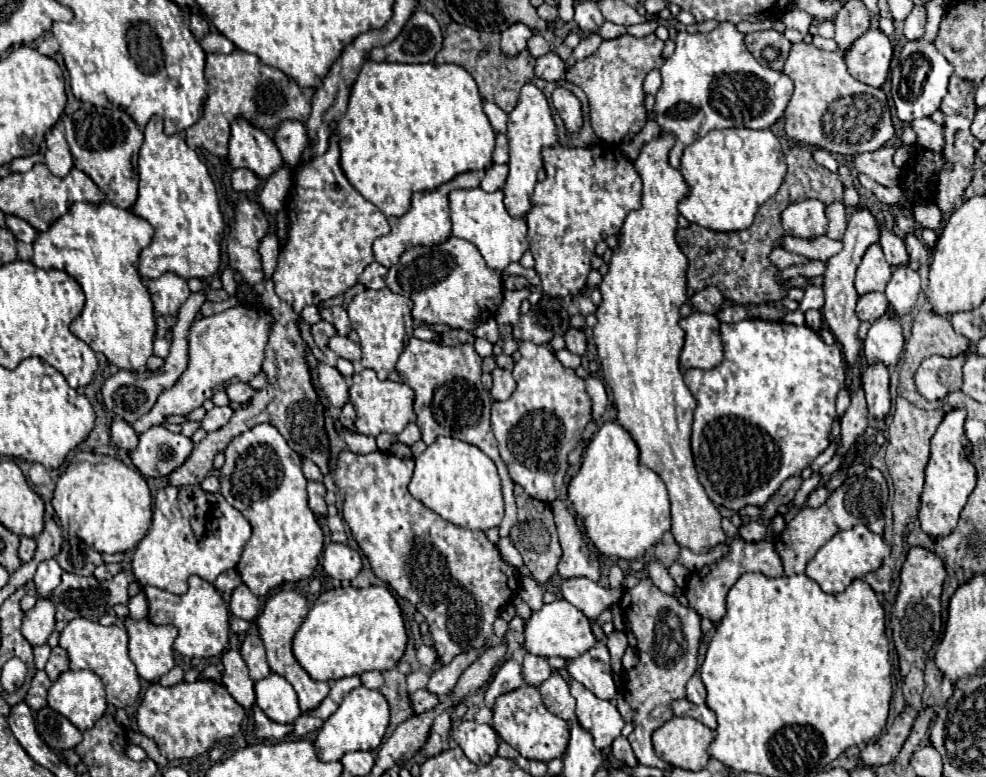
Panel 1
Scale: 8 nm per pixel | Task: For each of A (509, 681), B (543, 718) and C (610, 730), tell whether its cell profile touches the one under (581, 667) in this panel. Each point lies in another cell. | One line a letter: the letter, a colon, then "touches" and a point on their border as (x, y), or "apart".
A: apart
B: apart
C: touches (589, 689)

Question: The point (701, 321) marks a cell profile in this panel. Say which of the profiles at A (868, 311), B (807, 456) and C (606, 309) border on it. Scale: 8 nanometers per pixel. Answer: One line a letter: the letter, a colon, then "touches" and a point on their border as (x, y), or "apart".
A: apart
B: touches (723, 358)
C: touches (683, 343)

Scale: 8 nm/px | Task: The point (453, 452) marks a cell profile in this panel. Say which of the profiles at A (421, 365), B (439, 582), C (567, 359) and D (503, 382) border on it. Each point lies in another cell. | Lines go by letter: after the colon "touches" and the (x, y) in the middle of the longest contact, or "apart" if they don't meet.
A: touches (488, 456)
B: touches (435, 511)
C: apart
D: apart

